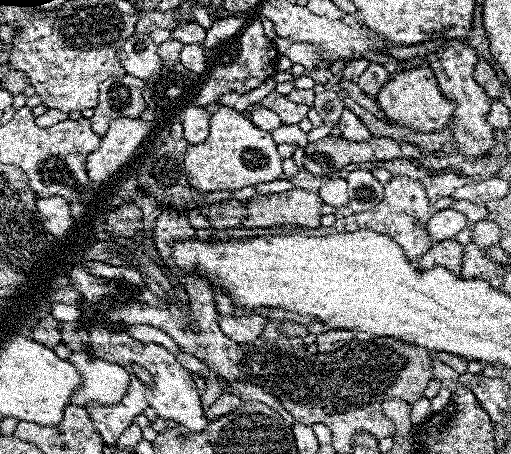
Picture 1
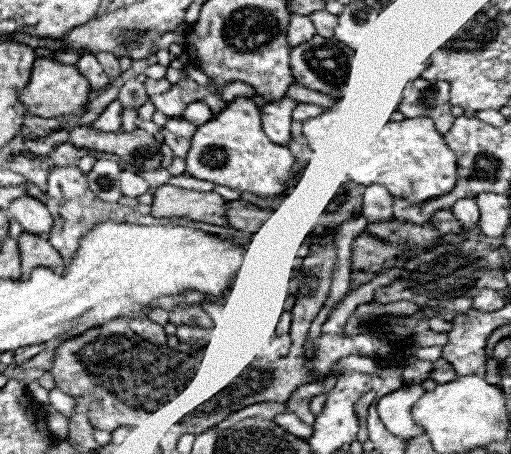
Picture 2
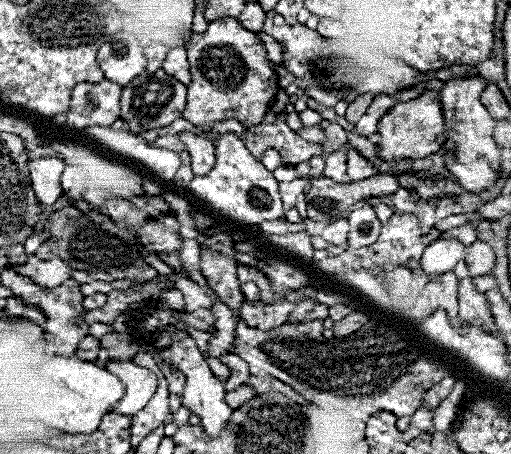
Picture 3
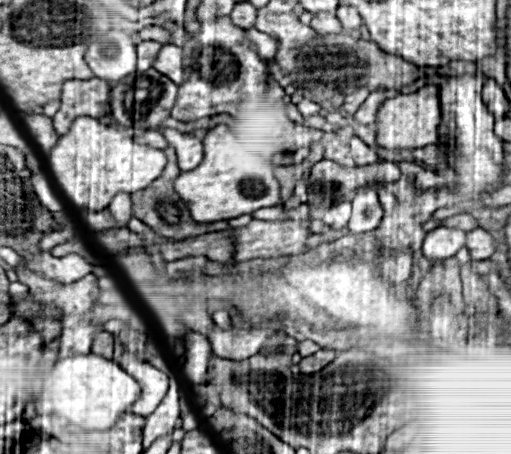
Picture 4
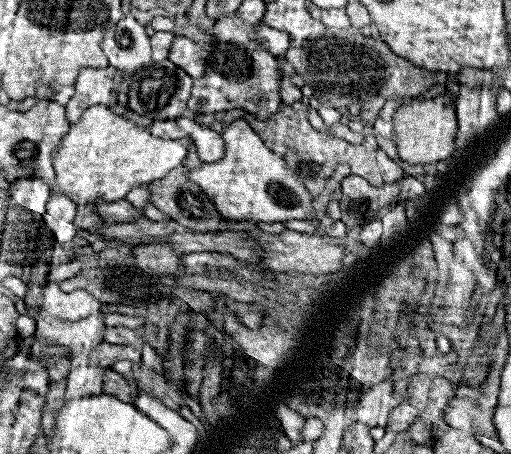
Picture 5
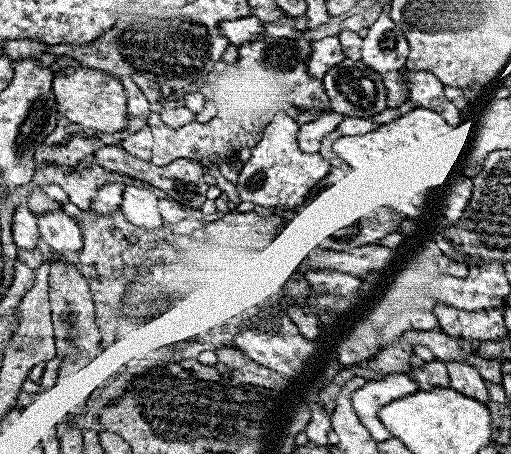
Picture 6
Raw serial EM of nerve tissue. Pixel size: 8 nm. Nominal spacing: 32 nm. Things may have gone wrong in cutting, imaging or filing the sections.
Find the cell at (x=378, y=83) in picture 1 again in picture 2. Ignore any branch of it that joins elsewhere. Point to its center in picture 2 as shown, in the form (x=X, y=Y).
(x=88, y=66)

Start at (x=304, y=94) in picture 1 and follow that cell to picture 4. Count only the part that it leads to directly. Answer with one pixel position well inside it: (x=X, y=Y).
(x=313, y=122)

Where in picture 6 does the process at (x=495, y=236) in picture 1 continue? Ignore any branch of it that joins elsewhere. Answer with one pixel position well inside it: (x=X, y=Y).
(x=24, y=228)

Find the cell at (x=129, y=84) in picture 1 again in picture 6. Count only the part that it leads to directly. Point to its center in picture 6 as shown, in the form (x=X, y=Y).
(x=425, y=90)

